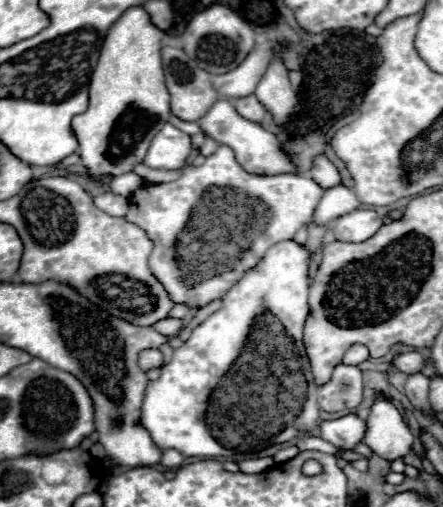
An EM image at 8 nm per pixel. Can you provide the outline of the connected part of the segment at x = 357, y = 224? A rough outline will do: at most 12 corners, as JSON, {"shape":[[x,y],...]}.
{"shape":[[370,208],[332,222],[336,240],[364,242],[382,226]]}

